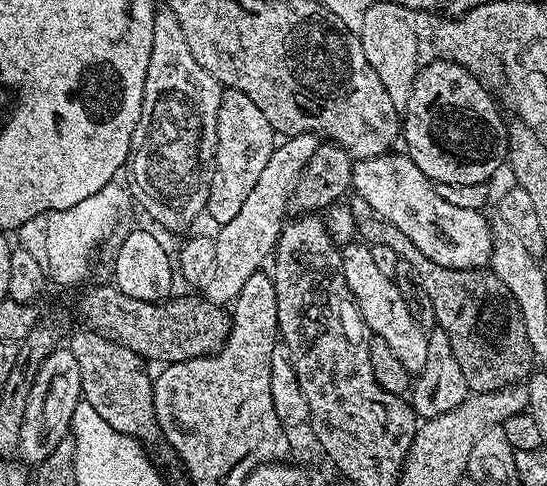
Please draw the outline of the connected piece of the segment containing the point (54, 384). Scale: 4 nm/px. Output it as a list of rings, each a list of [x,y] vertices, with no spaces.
[[[58,347],[45,359],[30,389],[20,429],[19,453],[38,465],[70,434],[73,411],[82,400],[81,374],[75,356],[67,347]]]

